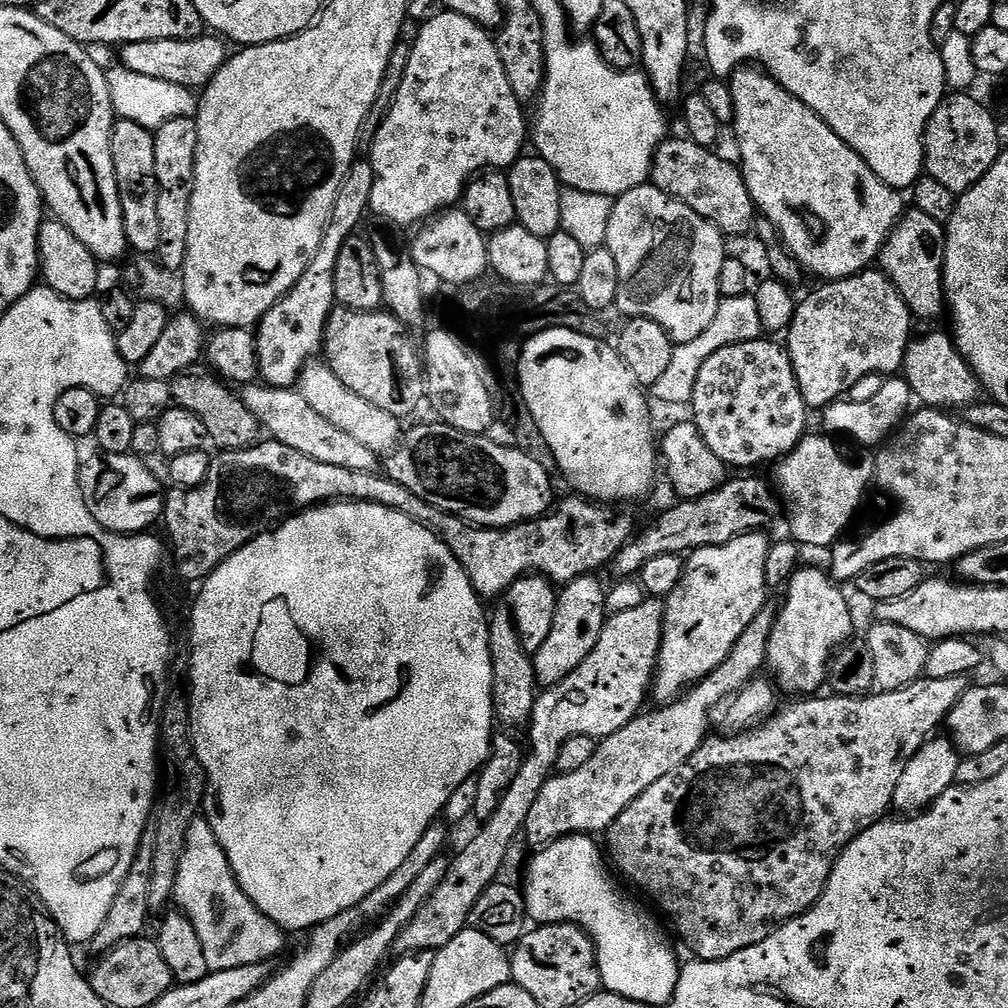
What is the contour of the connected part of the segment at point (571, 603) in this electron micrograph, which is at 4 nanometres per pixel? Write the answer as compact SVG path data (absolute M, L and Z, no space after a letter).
M592 574L579 576L574 582L559 589L554 610L554 627L546 637L546 642L542 642L540 649L532 656L537 685L552 688L562 682L562 678L570 678L570 674L574 674L574 670L578 670L578 666L586 662L586 654L590 654L590 650L598 646L598 638L606 619L606 588L596 579Z

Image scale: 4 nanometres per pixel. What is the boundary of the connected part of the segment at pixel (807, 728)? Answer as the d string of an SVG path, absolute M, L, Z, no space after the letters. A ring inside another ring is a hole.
M955 676L955 677L954 677L954 678L921 678L921 679L919 679L919 680L915 680L915 682L913 682L913 683L912 683L912 684L911 684L911 685L910 685L910 686L906 686L906 687L905 687L905 688L903 688L903 689L902 689L902 690L890 690L890 691L889 691L889 692L882 692L882 691L879 691L879 690L876 690L876 691L873 691L873 692L872 692L872 693L871 693L871 694L869 694L869 695L866 695L866 696L834 696L834 695L829 695L829 696L828 696L828 697L827 697L827 699L828 699L828 700L816 700L816 699L820 699L820 698L800 698L800 699L797 699L797 700L800 700L800 701L798 701L798 702L797 702L797 704L792 704L792 705L790 705L790 706L789 706L789 708L784 708L784 709L782 709L782 710L781 710L781 712L779 712L779 710L776 710L776 711L773 711L773 712L772 712L772 713L771 713L771 715L769 715L769 716L768 716L768 717L767 717L767 719L765 719L765 720L764 720L764 721L763 721L763 723L761 723L761 724L760 724L760 725L759 725L759 726L756 726L756 727L753 727L753 728L752 728L752 729L751 729L751 730L740 730L740 731L737 731L737 732L736 732L736 733L735 733L735 734L728 734L728 735L732 735L732 736L716 736L716 737L714 737L714 736L715 736L715 735L713 735L713 736L712 736L712 737L711 737L711 738L708 738L708 739L705 739L705 742L704 742L704 744L703 744L703 746L702 746L702 747L701 747L701 748L700 748L700 749L698 749L698 751L697 751L697 752L696 752L696 753L695 753L695 754L694 754L694 755L692 755L692 757L690 757L690 759L688 759L688 760L687 760L687 761L686 761L686 762L682 762L682 766L678 766L678 770L670 770L670 774L665 774L665 776L664 776L664 777L663 777L663 778L658 778L658 782L654 782L654 786L650 786L650 790L642 790L642 794L638 794L638 798L634 798L634 802L630 802L630 806L626 806L626 810L622 810L622 814L618 814L618 818L617 818L617 819L616 819L616 820L615 820L615 821L614 821L614 823L612 823L612 825L611 825L611 826L610 826L610 827L608 827L608 831L607 831L607 833L606 833L606 839L608 839L608 848L607 848L607 844L606 844L606 852L607 852L607 855L608 855L608 856L609 856L609 857L610 857L610 860L611 860L611 863L612 863L612 860L613 860L613 862L614 862L614 863L616 863L616 864L617 864L617 866L618 866L618 867L620 867L620 872L621 872L621 874L622 874L622 875L624 875L624 876L625 876L625 878L626 878L626 879L628 879L628 880L629 880L629 882L630 882L630 883L632 883L632 884L637 884L637 886L638 886L638 887L640 887L640 888L641 888L641 890L642 890L642 891L644 891L644 892L645 892L645 894L646 894L646 895L648 895L648 896L649 896L649 898L650 898L650 899L652 899L652 900L653 900L653 902L654 902L654 903L656 903L656 904L657 904L657 906L658 906L658 907L660 907L660 908L661 908L661 910L662 910L662 911L664 911L664 912L665 912L665 914L666 914L666 915L668 915L668 920L669 920L669 922L670 922L670 923L672 923L672 928L673 928L673 930L674 930L674 931L676 931L676 932L677 932L677 934L678 934L678 935L680 935L680 940L681 940L681 942L682 942L682 943L684 943L684 944L685 944L685 946L686 946L686 947L688 947L688 948L689 948L689 950L690 950L690 951L692 951L692 953L691 953L691 955L692 955L692 956L693 956L693 957L695 957L695 959L698 959L698 960L721 960L721 959L722 959L722 958L730 958L730 954L734 954L734 953L735 953L735 952L737 952L737 951L738 951L738 950L746 950L746 946L754 946L754 945L755 945L755 944L757 944L757 943L758 943L758 942L762 942L762 941L763 941L763 940L765 940L765 939L766 939L766 938L767 938L767 936L768 936L768 935L770 935L770 933L771 933L771 932L772 932L772 931L774 931L774 929L775 929L775 928L777 928L777 926L779 926L779 925L781 925L781 924L783 924L783 923L784 923L784 921L786 921L786 920L793 920L793 919L794 919L794 917L796 917L796 916L801 916L801 915L802 915L802 914L803 914L803 913L804 913L804 911L805 911L805 910L806 910L806 909L808 909L808 908L812 908L812 907L813 907L813 906L814 906L814 902L818 902L818 898L819 898L819 897L820 897L820 895L821 895L821 894L822 894L822 890L823 890L823 889L824 889L824 883L826 883L826 882L827 882L827 881L828 881L828 879L829 879L829 878L830 878L830 874L831 874L831 873L832 873L832 871L833 871L833 870L834 870L834 866L835 866L835 865L836 865L836 859L838 859L838 857L840 857L840 853L841 853L841 851L842 851L842 849L844 849L844 847L846 847L846 845L848 845L848 843L849 843L849 842L851 842L851 841L852 841L852 839L853 839L853 838L855 838L855 837L856 837L856 836L857 836L857 835L858 835L858 834L859 834L859 833L860 833L860 832L864 832L864 831L865 831L865 830L866 830L866 829L867 829L867 828L869 828L869 827L870 827L870 826L871 826L871 825L872 825L872 823L873 823L873 822L875 822L875 821L877 821L877 820L879 820L879 819L881 819L881 817L883 817L883 816L884 816L884 815L885 815L885 813L887 813L887 812L884 812L884 811L886 811L886 810L887 810L887 811L889 811L889 809L891 809L891 808L892 808L892 795L893 795L893 794L894 794L894 786L898 786L898 778L902 778L902 770L906 770L906 762L907 762L907 761L908 761L908 759L909 759L909 758L910 758L910 757L912 757L912 756L913 756L913 754L915 754L915 752L916 752L916 751L918 751L918 750L919 750L919 749L920 749L920 747L922 747L922 746L923 746L923 745L924 745L924 743L925 743L925 742L927 742L927 741L928 741L928 739L929 739L929 738L930 738L930 737L931 737L931 736L932 736L932 735L933 735L933 733L935 733L935 732L932 732L932 731L934 731L934 730L935 730L935 728L936 728L936 727L938 727L938 726L939 726L939 724L940 724L940 727L941 727L941 725L943 725L943 724L944 724L944 723L945 723L945 720L946 720L946 717L947 717L947 714L948 714L948 712L949 712L949 711L950 711L950 709L951 709L951 708L953 708L953 707L954 707L954 706L955 706L955 705L956 705L956 704L957 704L957 703L958 703L958 701L959 701L959 700L960 700L960 699L961 699L961 698L962 698L962 694L963 694L963 693L964 693L964 691L966 691L966 690L967 690L967 688L969 688L969 687L970 687L970 684L969 684L969 681L968 681L968 680L967 680L967 679L965 679L965 677L963 677L963 676Z

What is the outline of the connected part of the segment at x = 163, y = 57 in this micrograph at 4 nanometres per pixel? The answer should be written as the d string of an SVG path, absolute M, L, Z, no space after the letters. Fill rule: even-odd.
M201 34L194 40L158 38L123 45L119 49L118 60L126 70L134 70L134 74L146 74L146 78L158 78L162 82L174 82L174 86L202 90L228 61L230 48L227 47L229 45L216 34Z

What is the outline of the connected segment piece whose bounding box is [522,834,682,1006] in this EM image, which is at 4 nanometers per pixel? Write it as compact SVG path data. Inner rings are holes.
M581 834L579 836L563 836L561 840L554 840L551 844L545 844L539 849L540 852L528 864L528 877L522 883L522 891L524 893L524 906L528 910L528 915L535 921L537 925L541 924L576 924L590 939L594 942L596 947L596 961L600 967L600 982L607 991L613 992L616 996L622 998L630 998L634 1002L642 1002L645 1006L652 1006L652 1004L660 1004L660 1006L667 1006L672 1001L674 990L678 986L678 978L680 977L680 969L682 967L681 961L676 961L676 952L668 945L668 940L664 937L664 932L660 929L660 924L648 912L643 912L642 909L636 908L636 904L628 896L623 896L620 893L620 888L614 881L608 880L608 872L604 869L604 860L606 864L606 856L600 848L595 844L593 837L588 834Z

